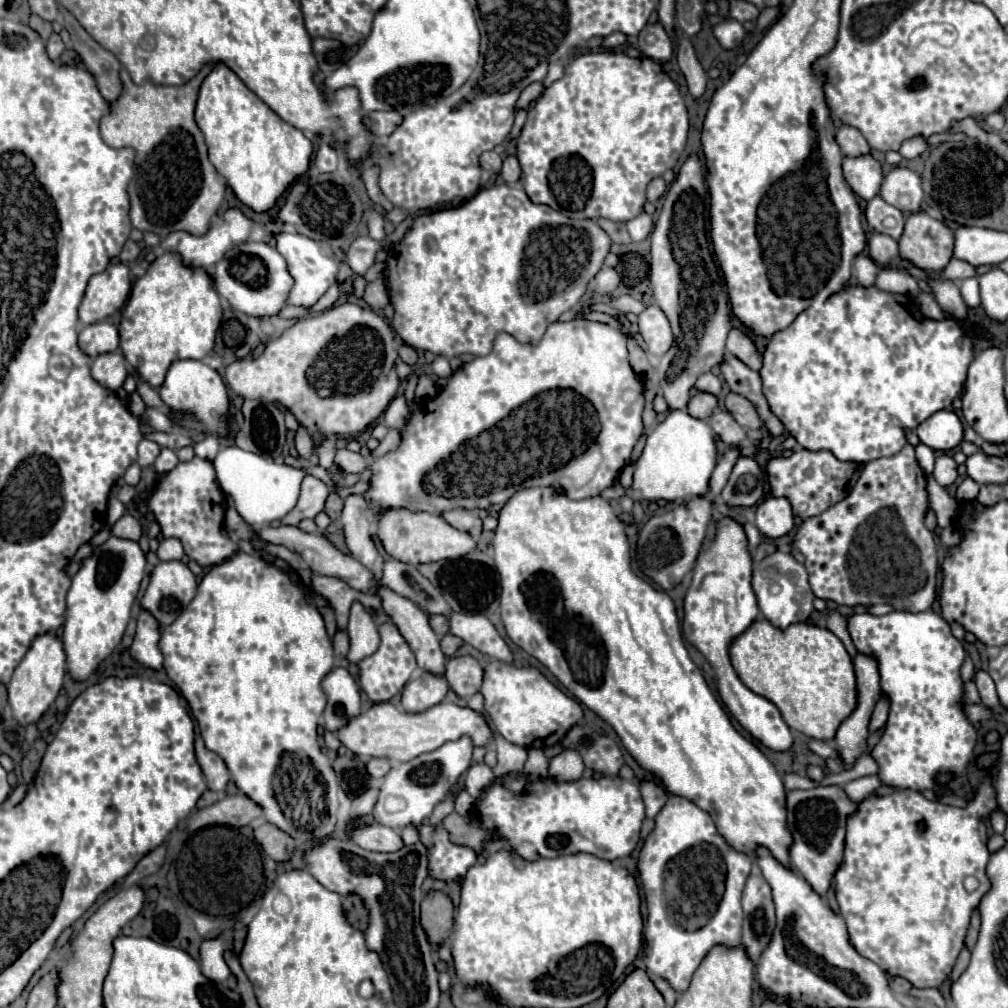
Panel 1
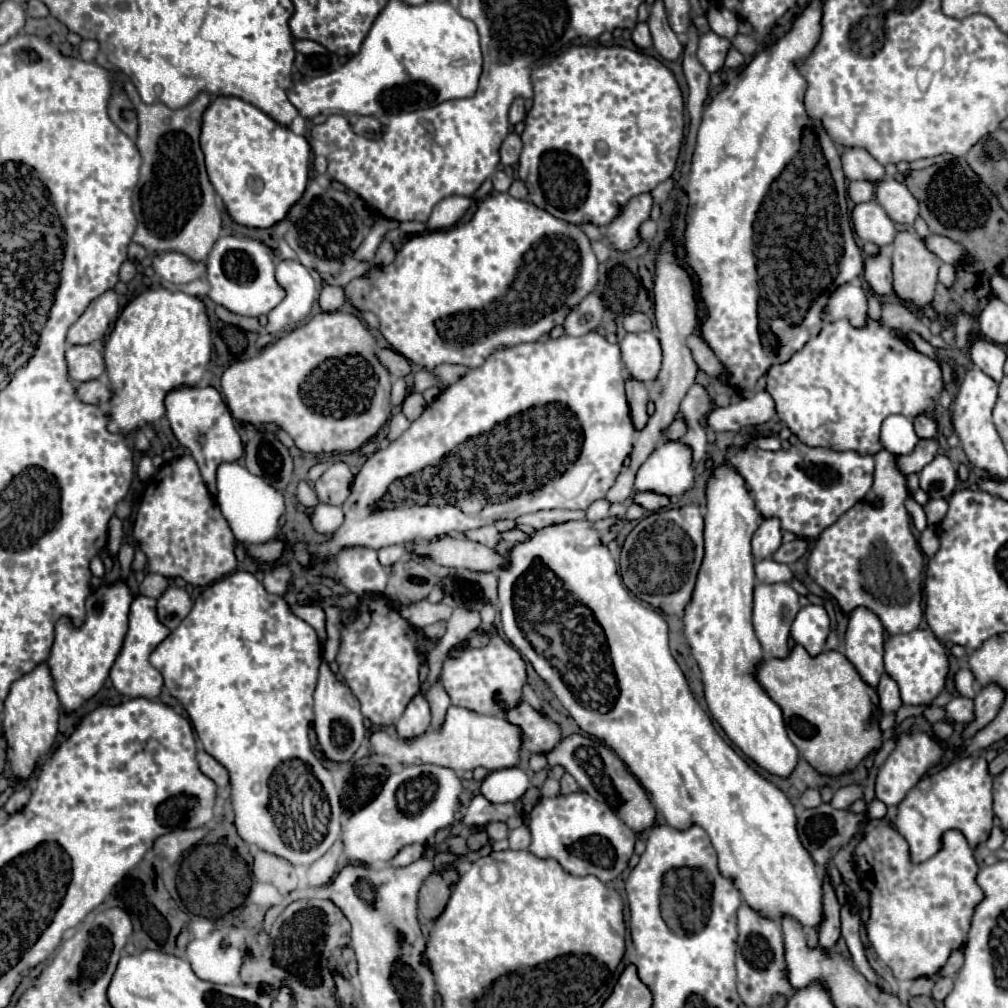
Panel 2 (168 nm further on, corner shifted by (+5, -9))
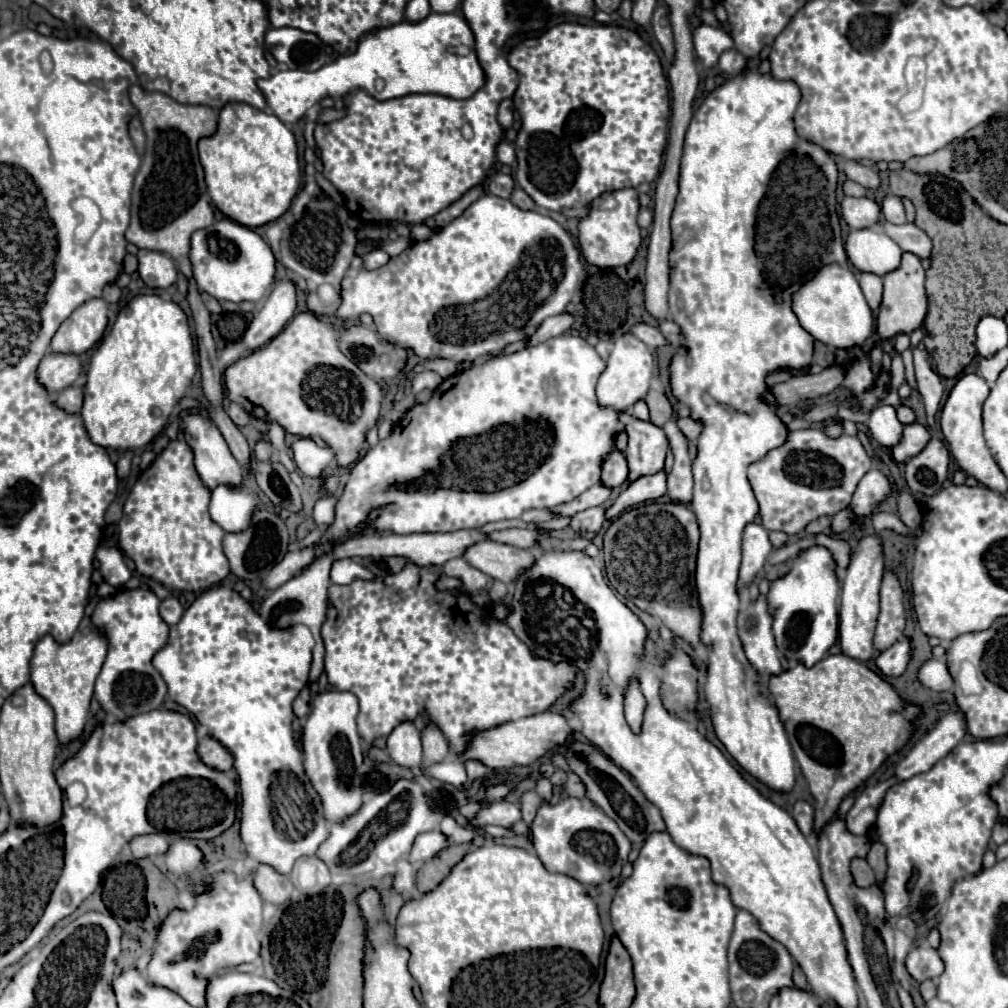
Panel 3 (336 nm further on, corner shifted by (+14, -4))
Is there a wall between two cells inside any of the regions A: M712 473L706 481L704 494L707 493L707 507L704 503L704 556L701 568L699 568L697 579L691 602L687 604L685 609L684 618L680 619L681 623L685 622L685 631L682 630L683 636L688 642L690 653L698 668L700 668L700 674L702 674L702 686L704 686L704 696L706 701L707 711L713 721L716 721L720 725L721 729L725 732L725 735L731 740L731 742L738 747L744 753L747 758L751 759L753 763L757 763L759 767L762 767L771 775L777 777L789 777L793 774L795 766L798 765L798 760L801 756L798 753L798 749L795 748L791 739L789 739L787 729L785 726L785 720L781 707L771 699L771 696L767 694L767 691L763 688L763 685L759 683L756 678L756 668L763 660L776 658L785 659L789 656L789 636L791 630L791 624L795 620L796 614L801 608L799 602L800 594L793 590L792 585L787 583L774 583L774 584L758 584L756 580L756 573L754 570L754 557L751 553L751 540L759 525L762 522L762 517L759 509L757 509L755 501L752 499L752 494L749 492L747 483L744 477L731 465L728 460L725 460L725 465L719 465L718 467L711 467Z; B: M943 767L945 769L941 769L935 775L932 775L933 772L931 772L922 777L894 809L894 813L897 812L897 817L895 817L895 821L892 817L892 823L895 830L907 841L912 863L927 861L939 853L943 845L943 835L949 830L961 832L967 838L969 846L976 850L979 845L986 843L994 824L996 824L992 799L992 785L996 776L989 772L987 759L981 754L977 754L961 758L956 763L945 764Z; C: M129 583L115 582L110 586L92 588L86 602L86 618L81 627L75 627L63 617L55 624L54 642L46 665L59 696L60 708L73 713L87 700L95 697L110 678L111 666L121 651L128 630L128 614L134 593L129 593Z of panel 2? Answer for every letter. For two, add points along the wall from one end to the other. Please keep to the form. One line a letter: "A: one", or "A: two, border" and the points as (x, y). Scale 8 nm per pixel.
A: two, border (757, 583), (753, 588), (751, 623), (754, 635), (762, 649), (762, 653), (766, 657)
B: one
C: one

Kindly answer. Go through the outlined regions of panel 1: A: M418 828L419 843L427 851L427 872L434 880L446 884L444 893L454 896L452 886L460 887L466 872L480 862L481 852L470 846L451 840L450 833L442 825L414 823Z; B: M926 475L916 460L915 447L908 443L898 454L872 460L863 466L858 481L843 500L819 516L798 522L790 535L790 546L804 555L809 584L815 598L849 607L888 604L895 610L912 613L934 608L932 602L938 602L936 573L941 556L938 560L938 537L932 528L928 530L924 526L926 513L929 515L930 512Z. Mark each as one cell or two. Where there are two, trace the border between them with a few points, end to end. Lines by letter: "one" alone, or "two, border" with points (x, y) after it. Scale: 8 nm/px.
A: one
B: one

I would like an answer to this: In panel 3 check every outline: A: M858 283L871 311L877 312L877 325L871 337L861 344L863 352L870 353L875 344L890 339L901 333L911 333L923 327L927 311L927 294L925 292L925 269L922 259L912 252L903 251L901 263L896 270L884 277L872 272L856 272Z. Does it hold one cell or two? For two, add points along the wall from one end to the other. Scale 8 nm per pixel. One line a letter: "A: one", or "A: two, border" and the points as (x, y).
A: two, border (883, 277), (881, 294), (878, 311)

